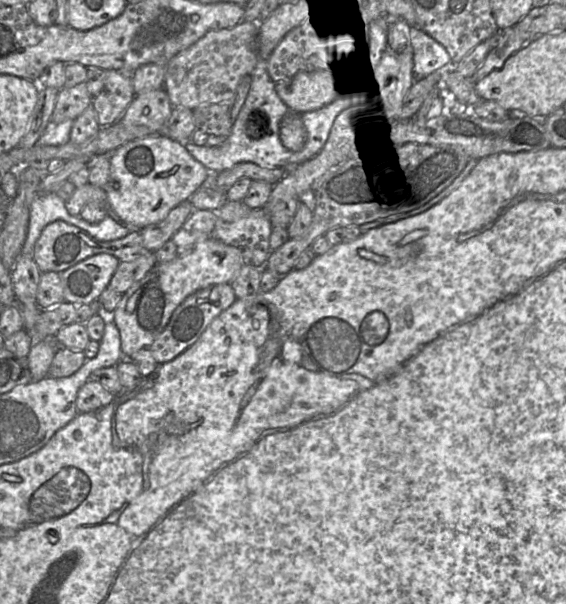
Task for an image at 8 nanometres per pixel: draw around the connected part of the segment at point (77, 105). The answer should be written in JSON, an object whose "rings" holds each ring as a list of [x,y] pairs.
{"rings":[[[86,82],[71,88],[63,87],[59,91],[51,120],[55,123],[61,123],[69,119],[75,121],[92,105],[93,98]]]}

